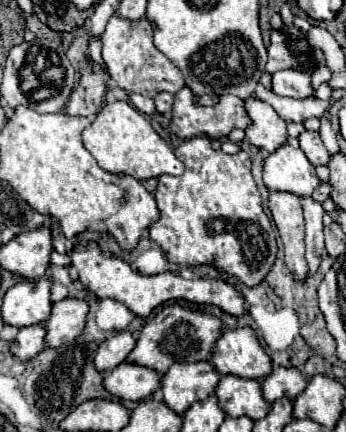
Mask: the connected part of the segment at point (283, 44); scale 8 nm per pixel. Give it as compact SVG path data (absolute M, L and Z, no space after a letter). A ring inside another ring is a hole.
M277 30L271 32L271 46L267 48L269 52L269 60L265 70L269 74L277 72L277 70L285 70L285 68L311 68L313 62L307 56L295 56L289 50L289 38Z

